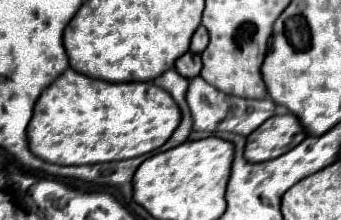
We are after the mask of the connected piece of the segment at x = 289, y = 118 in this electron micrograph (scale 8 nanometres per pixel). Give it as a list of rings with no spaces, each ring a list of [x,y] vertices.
[[[291,113],[269,117],[259,129],[255,129],[245,143],[243,157],[249,163],[261,163],[275,159],[293,147],[297,147],[307,133]]]

